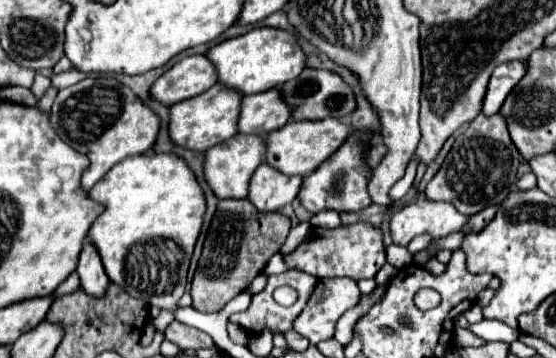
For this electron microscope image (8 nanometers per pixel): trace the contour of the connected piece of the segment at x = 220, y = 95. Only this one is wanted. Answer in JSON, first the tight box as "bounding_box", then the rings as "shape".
{"bounding_box":[170,83,242,151],"shape":[[[216,83],[202,95],[172,105],[170,107],[172,141],[180,147],[194,149],[194,151],[206,151],[208,147],[228,141],[230,137],[236,135],[236,117],[240,113],[240,101],[242,95],[236,95],[236,91],[228,91],[228,87],[224,87],[222,83]]]}

